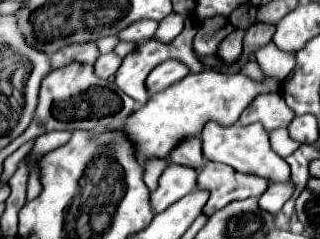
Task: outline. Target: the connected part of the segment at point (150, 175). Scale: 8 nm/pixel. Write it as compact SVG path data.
M153 161L153 165L145 165L145 183L151 191L157 189L157 179L165 171L165 167L167 167L167 161Z

